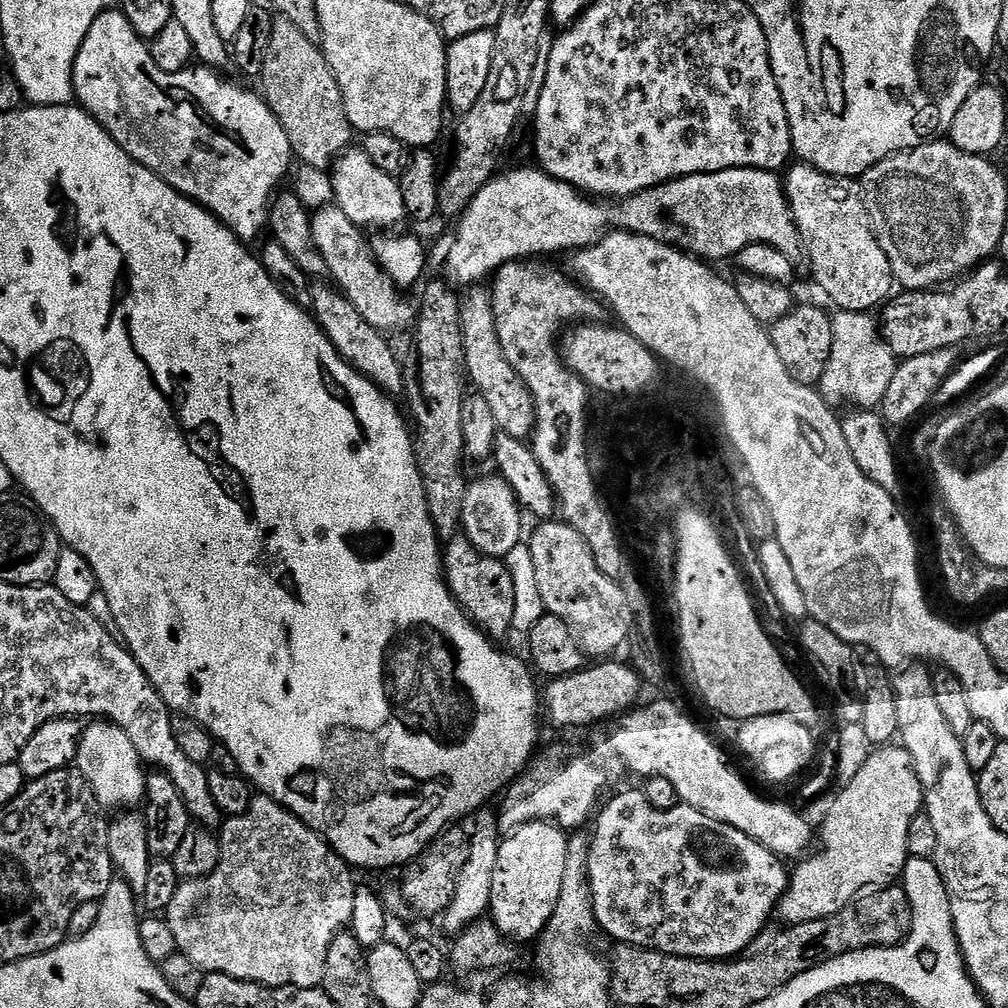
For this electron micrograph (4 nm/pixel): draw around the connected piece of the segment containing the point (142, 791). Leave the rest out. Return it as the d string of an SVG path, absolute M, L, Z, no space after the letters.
M94 720L83 727L74 768L91 786L95 800L106 810L132 810L146 799L147 773L143 760L135 749L134 742L116 724Z

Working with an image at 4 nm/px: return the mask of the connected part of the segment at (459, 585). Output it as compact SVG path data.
M457 534L453 539L447 541L442 550L442 567L445 571L445 580L452 596L459 602L460 607L469 615L469 619L484 634L491 639L499 640L507 633L510 634L514 620L515 593L512 576L501 559L485 559L474 549L471 542L463 534Z

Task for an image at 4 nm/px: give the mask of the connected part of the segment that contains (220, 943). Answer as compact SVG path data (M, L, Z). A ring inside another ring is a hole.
M271 798L259 799L251 801L251 808L243 816L229 819L227 821L229 824L225 823L219 829L220 857L218 858L218 866L211 875L203 880L181 883L174 898L172 898L172 902L166 908L164 919L166 919L168 930L179 952L202 974L224 974L226 977L234 977L238 981L246 981L250 984L259 984L267 989L315 990L323 983L325 969L329 967L332 943L336 935L349 925L354 909L351 889L346 888L334 872L334 870L345 871L346 866L344 860L332 854L330 847L323 842L323 839L311 828L306 827L295 815L285 812Z

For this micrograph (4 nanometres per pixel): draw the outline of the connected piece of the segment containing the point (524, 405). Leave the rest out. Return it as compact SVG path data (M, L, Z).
M484 286L467 289L468 297L463 297L460 306L461 334L464 339L464 368L471 387L486 400L494 416L497 429L509 440L527 441L536 426L536 406L532 403L532 391L522 382L522 378L510 366L502 354L498 342L496 323L492 314L492 297Z

